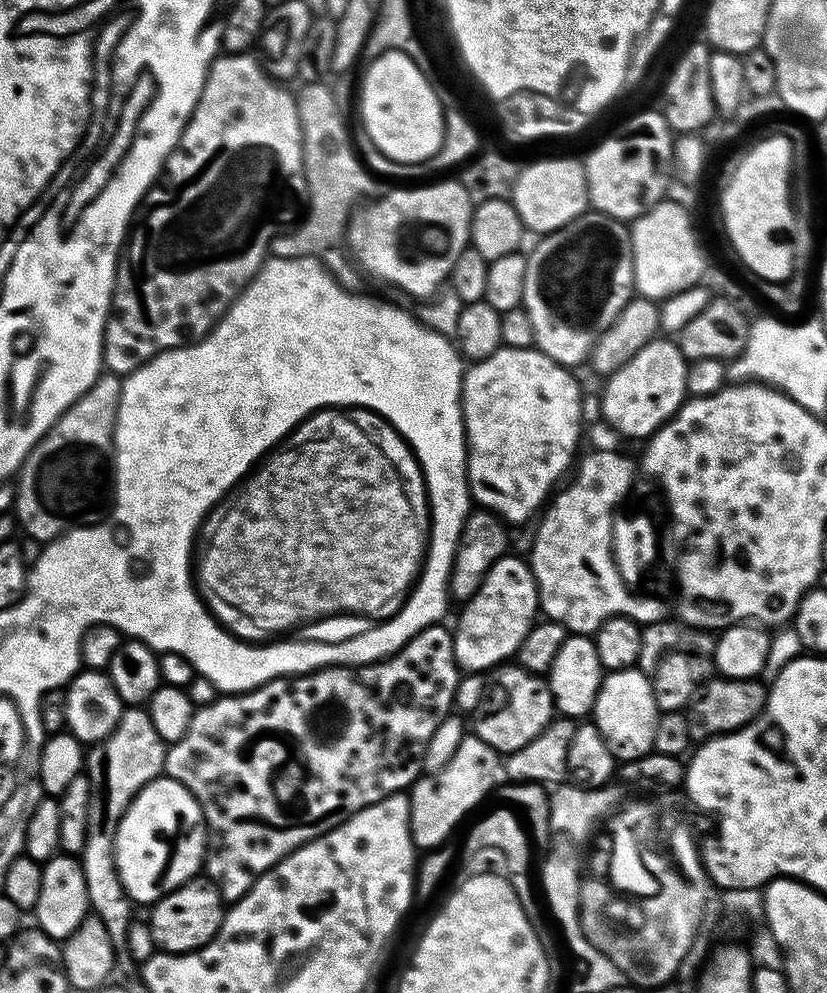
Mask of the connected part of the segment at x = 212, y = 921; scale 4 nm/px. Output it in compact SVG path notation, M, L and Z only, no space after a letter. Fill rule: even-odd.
M193 878L151 905L153 945L168 954L194 952L215 938L220 923L224 921L225 911L225 901L215 884L207 878Z

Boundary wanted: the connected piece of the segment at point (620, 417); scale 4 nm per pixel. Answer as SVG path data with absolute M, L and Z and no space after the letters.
M675 339L652 340L630 362L626 362L618 371L603 381L604 397L600 408L604 411L604 420L613 433L632 436L663 428L685 403L686 374L689 361L680 353L679 343Z

